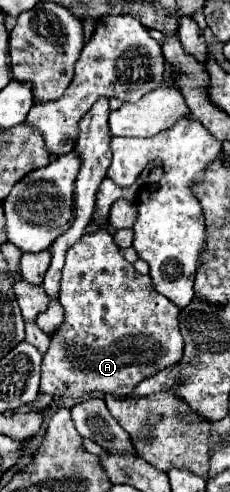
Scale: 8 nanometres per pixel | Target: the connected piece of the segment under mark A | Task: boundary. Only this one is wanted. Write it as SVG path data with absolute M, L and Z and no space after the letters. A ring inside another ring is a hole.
M107 230L85 234L67 250L59 302L65 306L63 324L51 334L49 350L41 362L41 392L51 396L81 398L89 392L127 396L135 384L155 376L181 360L183 338L179 332L179 308L155 292L147 274L137 274Z

